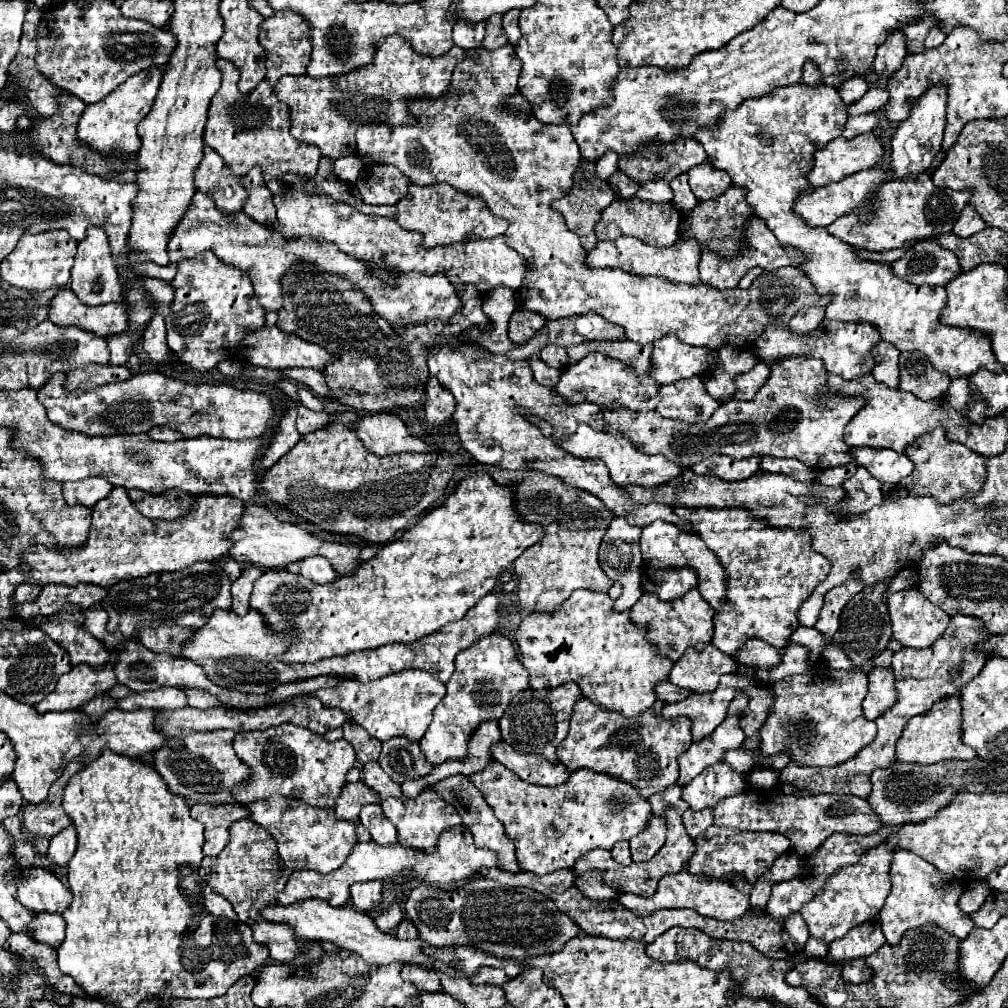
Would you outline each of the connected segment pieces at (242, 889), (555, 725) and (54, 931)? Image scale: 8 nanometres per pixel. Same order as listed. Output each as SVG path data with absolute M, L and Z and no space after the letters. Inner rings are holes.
M240 819L230 825L230 833L232 833L230 843L216 857L202 859L202 867L206 869L206 875L208 875L208 885L218 895L222 895L232 903L238 919L250 925L254 933L254 941L268 945L270 957L276 963L290 963L298 955L298 945L292 939L292 929L286 925L276 925L262 919L260 909L278 903L276 893L282 891L292 871L280 861L276 841L264 827L256 825L250 819Z
M568 681L556 689L546 689L546 691L524 689L524 693L520 693L520 697L512 701L504 717L498 721L502 739L520 753L536 753L546 761L556 763L558 761L556 749L568 733L572 709L576 701L580 701L580 697L582 697L580 687L574 681Z
M38 913L30 927L34 929L36 941L48 943L54 949L58 949L60 941L64 941L64 919L62 919L62 915Z

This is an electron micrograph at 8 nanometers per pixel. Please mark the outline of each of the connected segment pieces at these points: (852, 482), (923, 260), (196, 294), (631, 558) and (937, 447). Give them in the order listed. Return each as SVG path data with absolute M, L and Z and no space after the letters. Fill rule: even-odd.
M864 467L856 469L856 475L844 481L846 499L842 505L842 513L864 513L866 509L882 503L882 483L876 481Z
M936 241L914 243L898 261L892 263L898 277L914 285L948 285L962 275L956 253L940 247Z
M212 251L180 261L172 287L176 287L176 297L172 301L174 319L166 319L168 345L198 371L208 371L218 361L232 357L244 333L264 327L266 311L260 309L248 275L234 265L226 265Z
M614 517L614 521L610 523L602 545L600 545L600 553L598 553L598 561L600 567L604 569L604 573L612 579L618 581L624 589L624 593L620 593L620 597L614 601L614 609L616 611L624 611L624 609L632 609L632 605L640 599L642 591L640 591L640 575L642 575L642 553L640 553L640 527L632 527L628 525L628 521L624 521L624 517Z
M942 427L918 437L906 447L906 455L914 463L914 473L904 477L900 485L916 495L932 495L942 505L954 503L962 497L972 497L972 493L976 493L984 483L984 457L976 455L976 451L968 449L966 445L948 441Z

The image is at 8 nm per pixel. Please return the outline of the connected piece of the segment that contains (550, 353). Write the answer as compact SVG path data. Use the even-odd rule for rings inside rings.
M548 345L540 352L540 359L550 367L562 369L567 364L568 357L565 348Z

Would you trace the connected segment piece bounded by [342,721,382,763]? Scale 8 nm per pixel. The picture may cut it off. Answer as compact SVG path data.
M348 721L342 725L342 731L344 731L344 739L354 745L358 761L366 763L366 761L378 759L382 743L376 741L368 731L364 731L360 725L354 725L354 723L348 723Z

